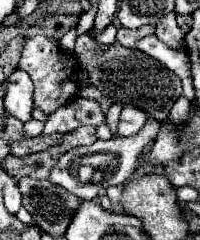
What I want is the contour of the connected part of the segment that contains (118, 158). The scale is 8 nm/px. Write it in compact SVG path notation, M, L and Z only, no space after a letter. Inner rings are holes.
M149 120L143 130L135 136L129 138L111 138L111 140L97 140L91 146L77 146L65 154L61 154L61 160L57 160L57 166L53 166L53 170L49 172L49 182L53 182L55 186L61 186L65 190L69 190L71 194L77 194L77 198L81 200L93 200L99 192L99 186L109 188L109 186L119 186L123 184L133 170L139 166L141 156L145 152L145 148L155 140L157 136L157 128L159 122L157 120Z

